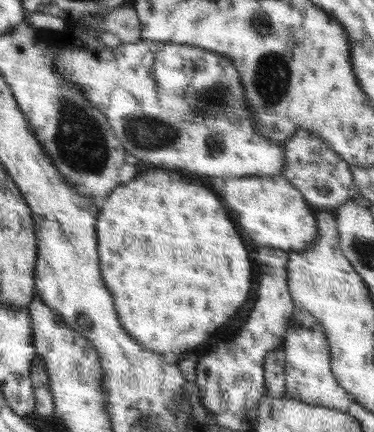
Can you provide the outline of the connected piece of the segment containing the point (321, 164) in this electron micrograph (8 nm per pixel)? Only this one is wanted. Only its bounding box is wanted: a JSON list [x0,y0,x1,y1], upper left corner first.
[282,130,358,211]

